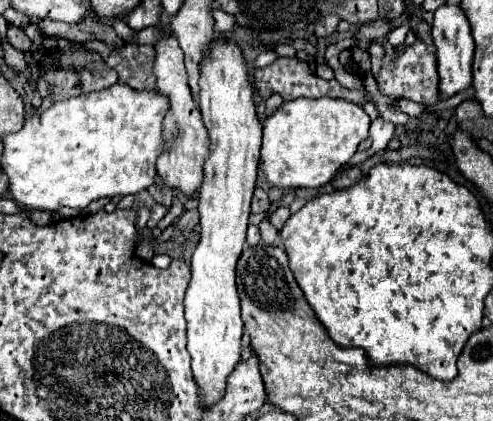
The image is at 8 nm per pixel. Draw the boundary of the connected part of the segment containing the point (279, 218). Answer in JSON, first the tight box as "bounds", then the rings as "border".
{"bounds":[269,208,289,230],"border":[[[277,208],[275,212],[271,212],[269,214],[269,222],[277,228],[277,230],[281,230],[283,228],[283,224],[287,222],[287,218],[289,218],[289,208]]]}

